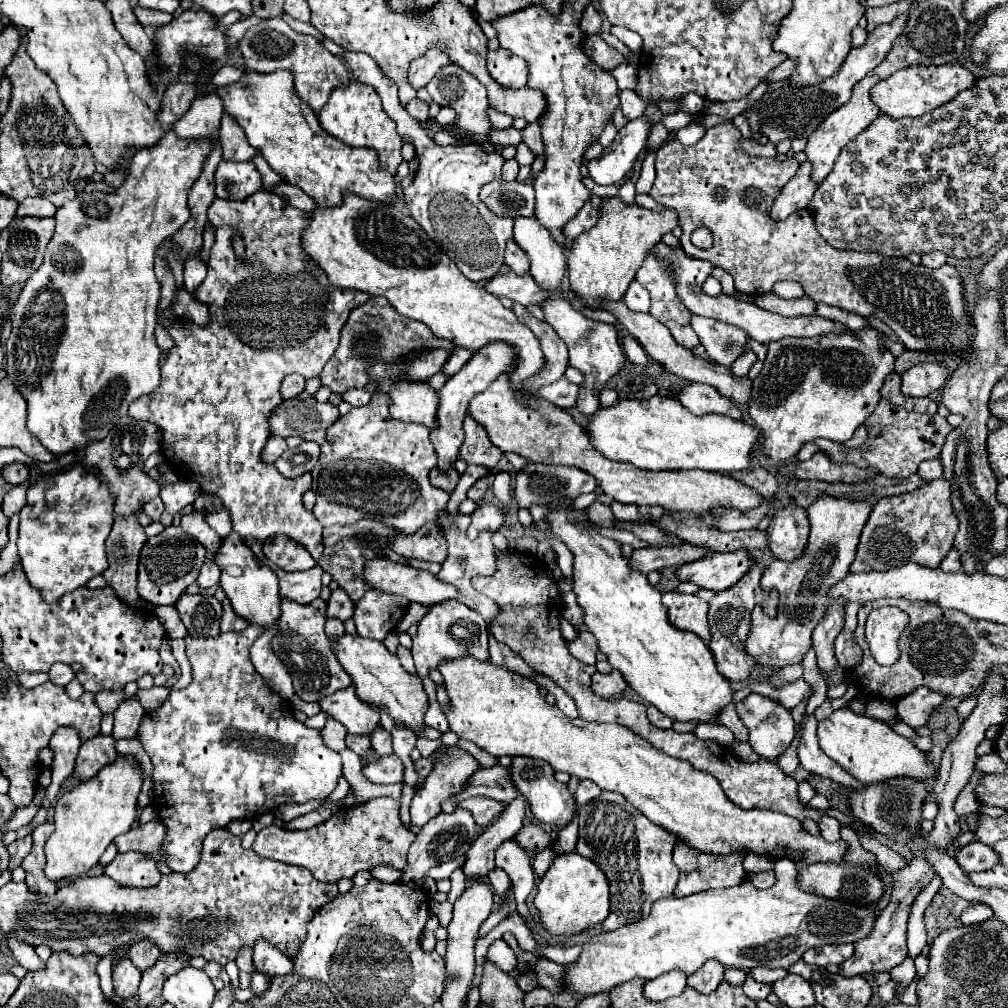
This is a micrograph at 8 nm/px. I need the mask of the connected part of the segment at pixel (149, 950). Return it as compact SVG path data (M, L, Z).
M137 940L129 946L129 958L139 970L151 968L159 956L159 948L151 940Z

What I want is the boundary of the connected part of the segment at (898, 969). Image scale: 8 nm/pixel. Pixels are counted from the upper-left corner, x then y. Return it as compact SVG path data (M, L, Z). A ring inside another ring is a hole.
M907 958L903 964L895 966L895 970L891 970L891 978L897 982L897 998L903 994L903 990L913 982L915 978L915 966L913 960Z

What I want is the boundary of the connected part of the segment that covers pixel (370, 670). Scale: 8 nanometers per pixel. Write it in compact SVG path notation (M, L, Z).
M345 634L331 646L345 672L351 676L361 700L369 702L375 708L385 708L395 722L403 722L411 730L419 730L425 724L423 716L429 708L429 702L421 680L405 672L399 658L393 656L383 642Z

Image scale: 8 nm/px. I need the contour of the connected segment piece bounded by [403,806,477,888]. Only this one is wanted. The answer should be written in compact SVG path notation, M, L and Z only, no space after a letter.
M455 808L455 812L447 814L447 812L439 812L439 816L431 818L423 828L421 832L417 834L415 842L411 844L409 848L409 866L405 868L405 874L403 874L403 882L405 884L411 884L413 888L421 886L421 876L431 868L431 866L437 866L441 862L451 862L459 856L463 856L469 846L473 844L475 840L475 834L477 834L477 824L475 820L471 818L471 812L463 810L463 808Z

